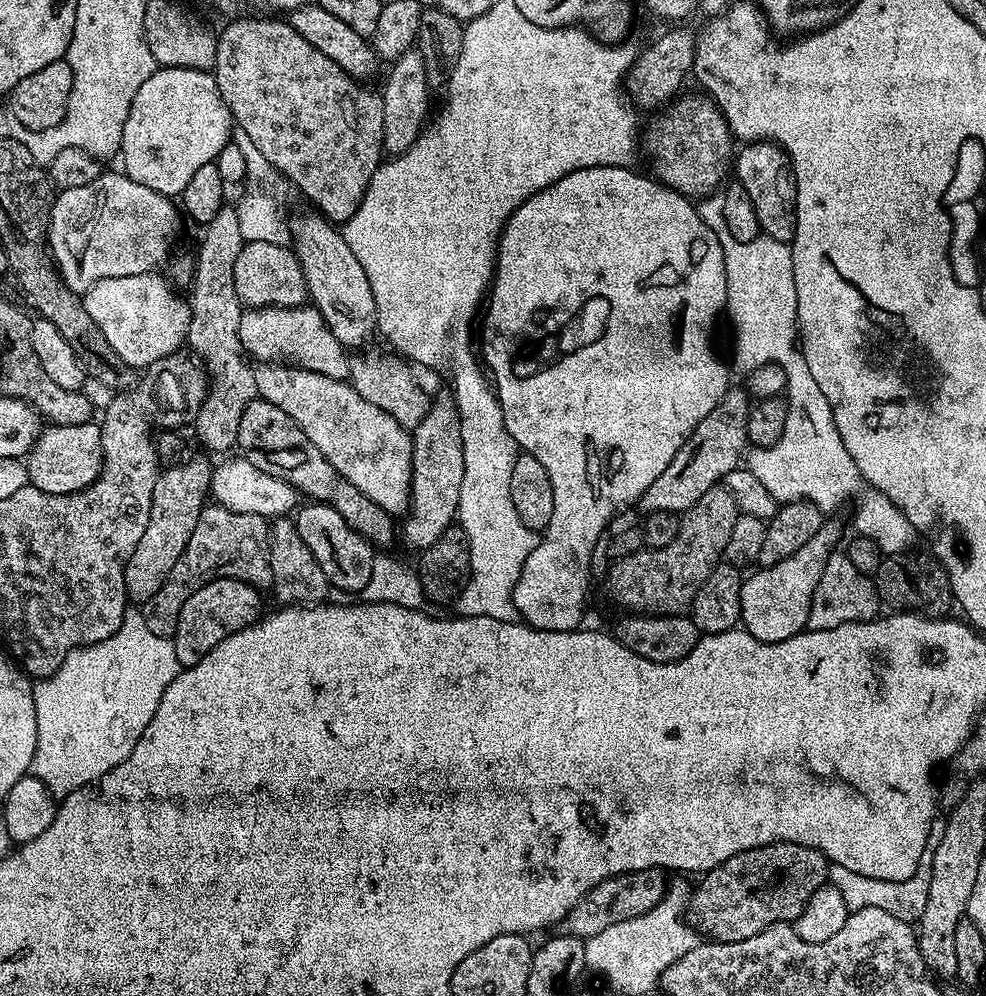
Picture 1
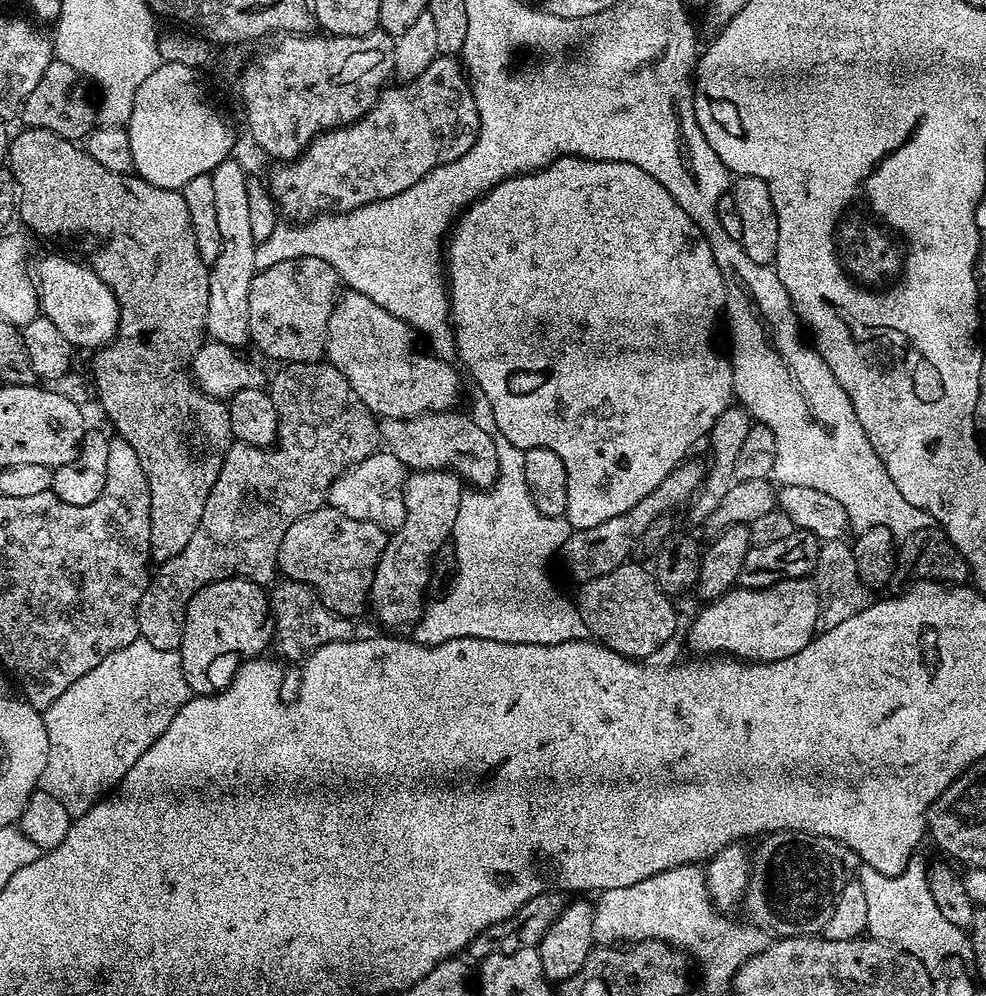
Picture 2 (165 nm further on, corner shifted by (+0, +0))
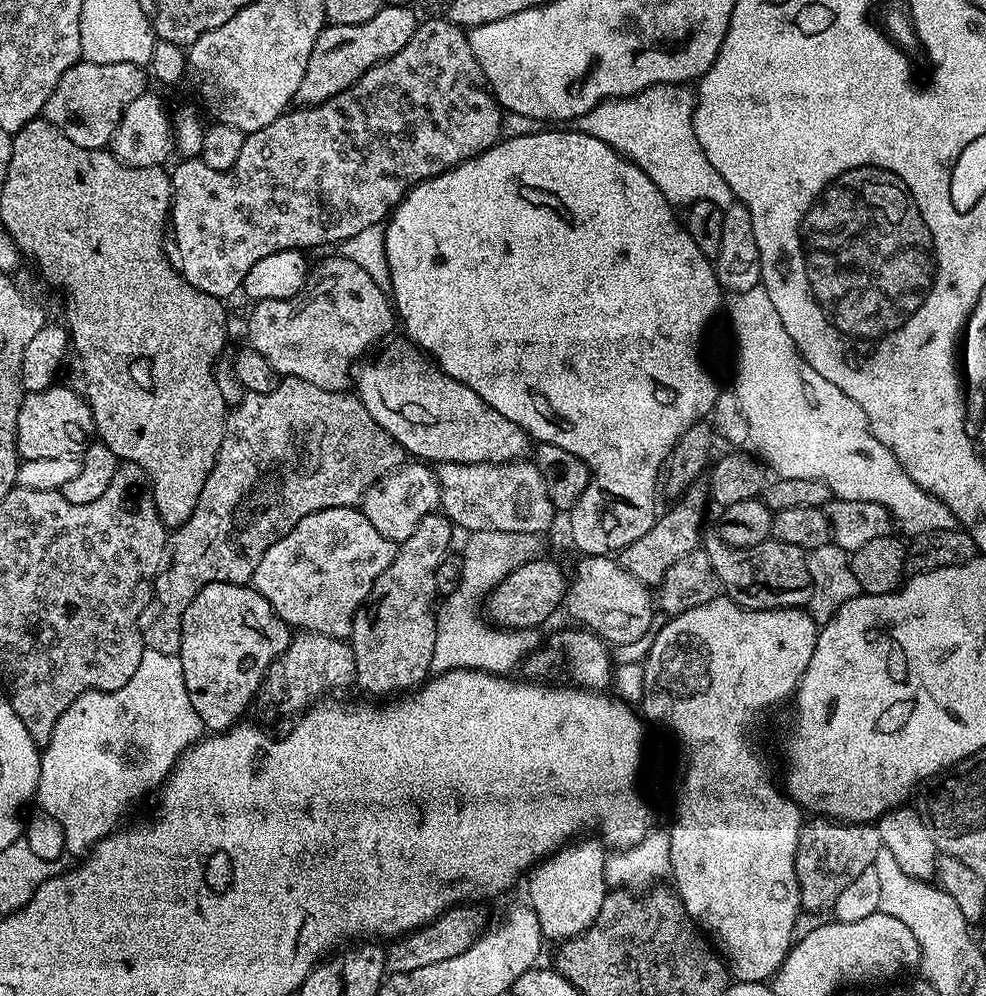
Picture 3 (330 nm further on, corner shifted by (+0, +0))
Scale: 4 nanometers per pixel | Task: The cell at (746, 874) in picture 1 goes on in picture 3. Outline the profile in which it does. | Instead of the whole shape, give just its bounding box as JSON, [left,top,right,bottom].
[796,818,881,913]

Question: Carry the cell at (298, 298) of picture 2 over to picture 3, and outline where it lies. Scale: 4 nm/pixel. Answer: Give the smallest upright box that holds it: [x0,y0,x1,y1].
[247,254,394,392]

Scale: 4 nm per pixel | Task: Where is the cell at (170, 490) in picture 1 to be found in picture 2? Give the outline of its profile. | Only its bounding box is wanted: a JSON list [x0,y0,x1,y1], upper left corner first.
[6,126,234,562]

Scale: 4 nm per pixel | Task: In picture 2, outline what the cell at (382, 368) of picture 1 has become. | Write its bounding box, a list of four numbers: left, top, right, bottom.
[381,410,498,490]

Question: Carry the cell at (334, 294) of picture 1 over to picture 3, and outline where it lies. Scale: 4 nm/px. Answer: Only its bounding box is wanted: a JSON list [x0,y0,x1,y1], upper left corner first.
[354,344,530,464]

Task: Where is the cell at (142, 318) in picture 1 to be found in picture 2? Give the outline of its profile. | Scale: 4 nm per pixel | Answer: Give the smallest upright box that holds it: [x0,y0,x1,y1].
[34,256,120,350]

